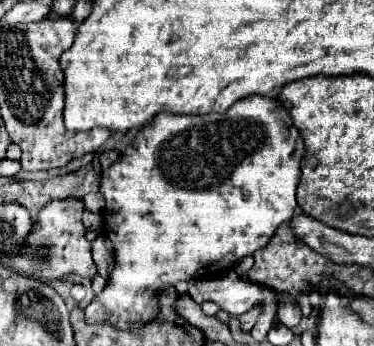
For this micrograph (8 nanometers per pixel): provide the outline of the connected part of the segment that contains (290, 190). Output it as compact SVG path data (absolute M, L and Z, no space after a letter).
M247 97L243 101L237 101L227 109L225 117L219 113L205 113L203 117L187 117L187 115L173 115L173 113L159 113L151 125L143 127L135 141L129 143L121 159L117 159L109 169L103 169L101 181L99 181L99 193L105 197L105 209L103 209L103 233L111 239L115 247L115 269L109 277L107 287L93 299L93 303L85 309L85 319L87 323L109 323L117 329L131 329L131 327L145 327L155 315L157 315L157 287L169 283L175 285L179 281L193 281L193 279L203 279L209 277L217 269L229 269L235 263L239 263L243 257L253 255L255 251L267 247L267 241L275 235L275 229L293 217L293 211L297 207L295 201L295 191L299 185L301 169L299 161L303 157L303 139L299 131L291 125L291 117L283 105L279 105L277 99L267 99L267 97Z

